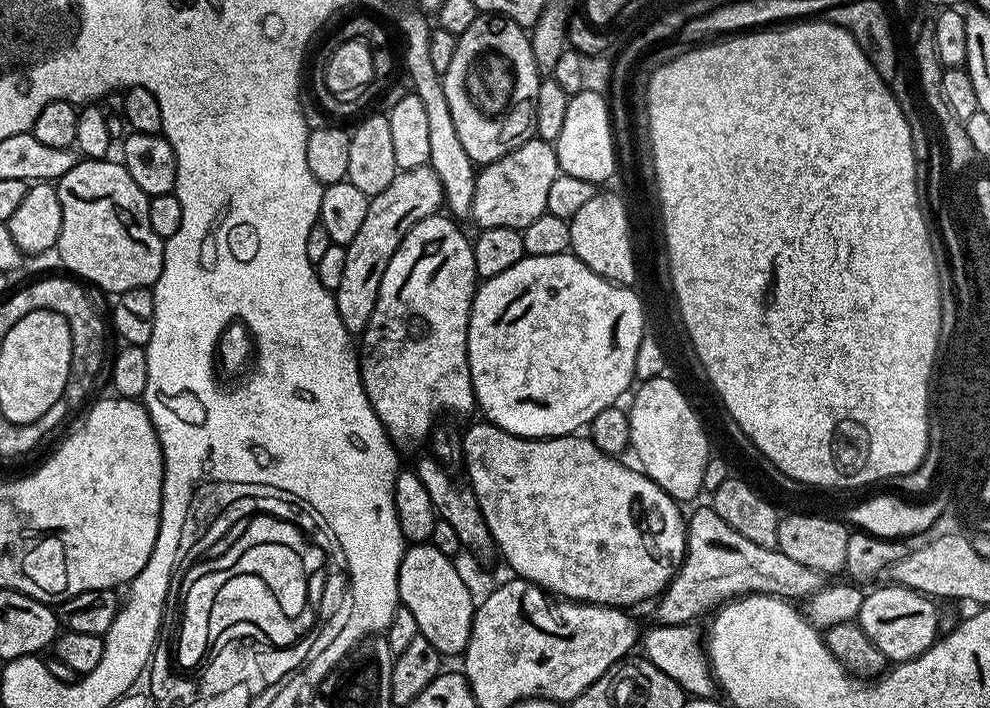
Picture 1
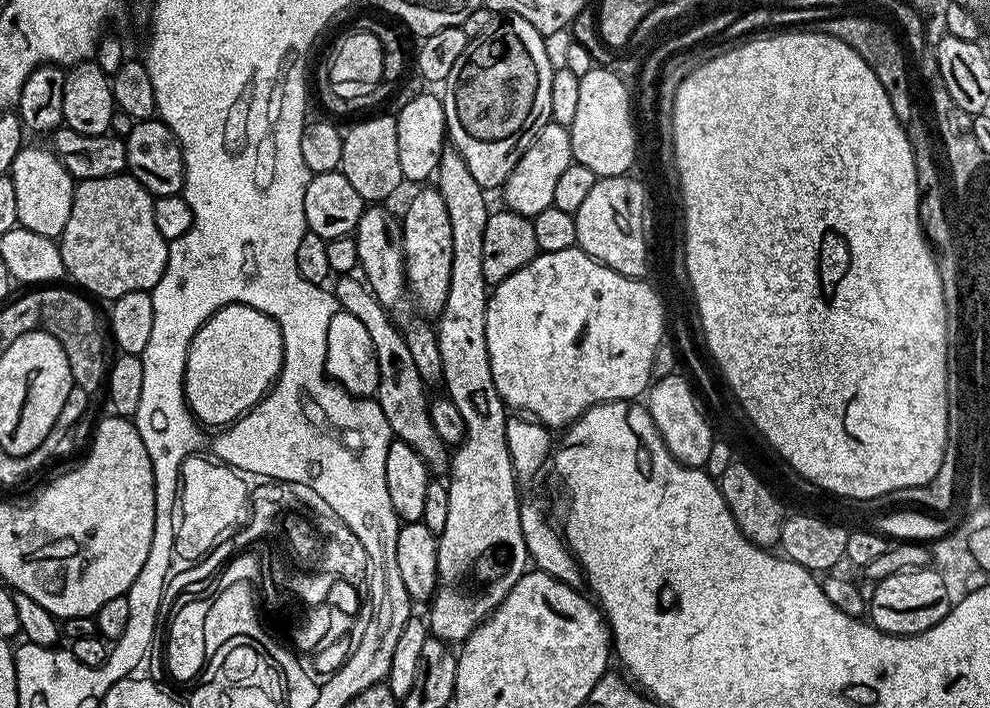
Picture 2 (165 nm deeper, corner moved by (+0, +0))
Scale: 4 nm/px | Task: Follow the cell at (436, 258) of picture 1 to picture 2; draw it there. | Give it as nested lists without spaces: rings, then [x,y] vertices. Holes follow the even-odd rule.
[[[434,186],[421,187],[418,198],[410,203],[408,209],[402,215],[404,226],[404,275],[408,277],[408,290],[415,307],[421,313],[439,314],[448,297],[450,290],[450,266],[454,245],[450,238],[450,214],[446,212],[446,202],[442,200],[442,194]]]

